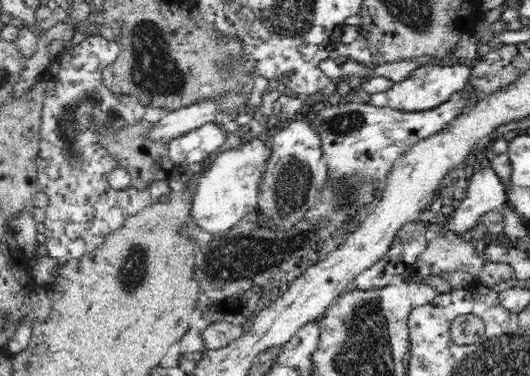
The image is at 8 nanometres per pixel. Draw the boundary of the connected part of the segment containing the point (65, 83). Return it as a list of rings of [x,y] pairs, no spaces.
[[[93,35],[90,37],[86,37],[79,44],[75,44],[67,50],[67,52],[57,55],[53,58],[52,65],[49,69],[47,69],[43,77],[41,79],[42,83],[45,85],[44,91],[44,100],[41,106],[41,125],[39,132],[39,148],[37,148],[37,155],[35,160],[36,171],[37,171],[37,180],[38,187],[41,192],[44,192],[48,196],[48,205],[44,208],[46,212],[46,217],[42,222],[45,226],[45,232],[43,232],[43,237],[41,240],[46,243],[46,248],[48,249],[48,254],[58,258],[61,263],[64,263],[66,260],[70,258],[77,258],[83,256],[83,254],[87,254],[96,248],[99,248],[104,243],[104,240],[109,234],[112,234],[116,229],[119,229],[120,226],[128,219],[131,218],[134,214],[137,214],[142,208],[146,206],[152,206],[155,203],[162,202],[166,200],[168,196],[173,190],[171,190],[171,186],[169,186],[168,179],[159,179],[159,180],[151,180],[151,182],[147,182],[141,189],[139,188],[129,188],[124,191],[113,190],[107,182],[107,174],[111,172],[111,170],[118,168],[118,165],[115,163],[115,160],[108,154],[108,152],[101,147],[101,145],[96,144],[95,142],[95,133],[92,133],[92,130],[88,128],[88,118],[86,115],[91,113],[99,123],[105,123],[105,125],[109,127],[113,127],[113,129],[121,129],[123,126],[142,121],[142,115],[146,112],[146,109],[132,96],[123,96],[123,95],[115,95],[109,91],[107,85],[104,83],[102,73],[105,71],[106,67],[110,65],[116,58],[117,54],[119,54],[119,45],[115,41],[107,40],[107,38],[102,35]]]

